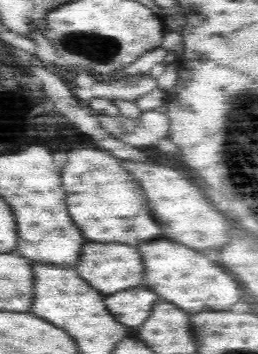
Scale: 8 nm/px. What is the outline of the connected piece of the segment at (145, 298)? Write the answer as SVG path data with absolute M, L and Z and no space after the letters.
M136 287L130 291L118 291L106 297L106 307L110 307L110 313L118 317L120 323L126 323L128 327L138 327L148 319L152 305L156 301L158 301L158 295L154 291Z

